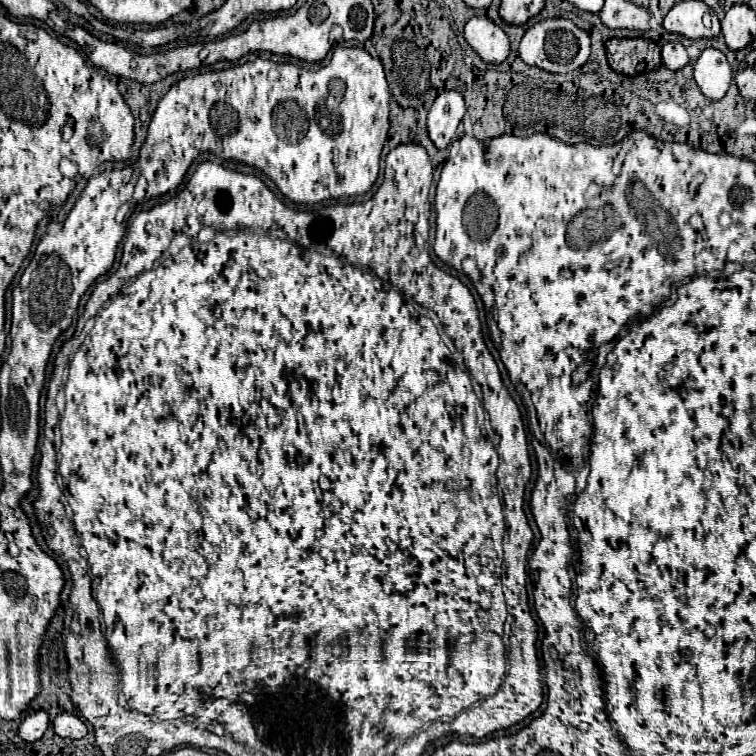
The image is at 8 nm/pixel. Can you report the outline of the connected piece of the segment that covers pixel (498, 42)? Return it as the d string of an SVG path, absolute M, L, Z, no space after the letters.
M474 16L464 26L464 38L488 64L500 64L510 54L510 40L500 26L486 16Z

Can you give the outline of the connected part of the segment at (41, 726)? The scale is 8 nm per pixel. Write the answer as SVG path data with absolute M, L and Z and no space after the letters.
M36 710L36 712L32 712L30 716L26 716L24 718L24 722L20 724L20 730L18 730L18 734L26 740L26 742L34 742L34 740L38 740L38 738L42 738L42 734L46 732L46 728L48 728L48 714L44 712L44 710Z

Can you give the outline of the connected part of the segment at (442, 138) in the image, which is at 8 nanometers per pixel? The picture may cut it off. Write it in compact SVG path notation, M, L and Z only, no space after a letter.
M440 92L428 112L428 134L436 148L446 148L466 114L464 98L460 92Z

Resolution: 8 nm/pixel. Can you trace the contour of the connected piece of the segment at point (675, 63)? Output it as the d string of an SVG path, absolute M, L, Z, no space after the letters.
M668 42L662 46L662 62L670 70L680 70L682 66L688 64L688 54L686 48L680 42Z

